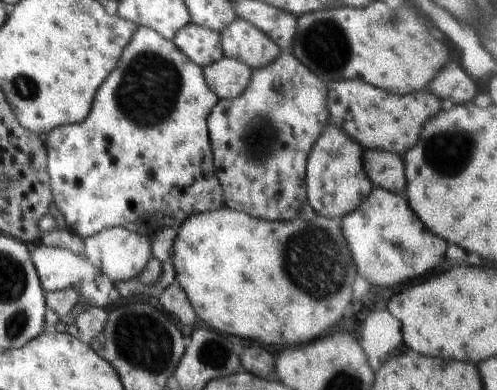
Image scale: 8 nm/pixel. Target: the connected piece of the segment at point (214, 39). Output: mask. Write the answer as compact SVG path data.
M192 22L181 28L172 42L202 68L223 57L221 34Z

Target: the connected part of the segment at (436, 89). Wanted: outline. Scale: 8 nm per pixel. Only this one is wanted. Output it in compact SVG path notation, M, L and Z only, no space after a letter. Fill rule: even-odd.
M448 61L440 69L436 78L428 84L428 92L434 92L440 100L452 100L464 104L474 98L474 79L456 62Z

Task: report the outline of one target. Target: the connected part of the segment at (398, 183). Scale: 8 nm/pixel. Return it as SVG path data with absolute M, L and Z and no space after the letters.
M374 148L364 149L361 159L363 169L374 187L399 194L406 192L404 166L398 154Z

